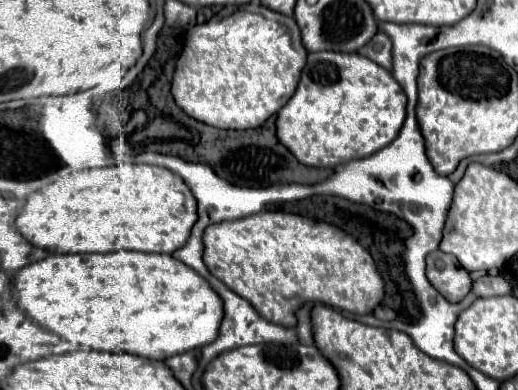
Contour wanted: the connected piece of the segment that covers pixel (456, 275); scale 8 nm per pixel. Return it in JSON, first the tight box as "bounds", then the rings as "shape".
{"bounds":[426,251,472,303],"shape":[[[434,251],[426,257],[426,277],[432,287],[452,303],[458,303],[472,285],[470,273],[464,271],[464,267],[460,267],[452,255],[446,255],[442,251]]]}

